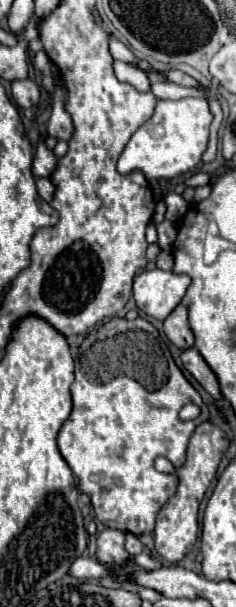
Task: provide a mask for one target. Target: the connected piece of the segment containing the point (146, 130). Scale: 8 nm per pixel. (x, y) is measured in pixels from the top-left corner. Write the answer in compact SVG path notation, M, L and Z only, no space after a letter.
M203 98L157 100L153 118L139 126L137 132L131 136L123 154L119 156L117 170L121 174L141 170L151 182L157 182L161 178L169 180L193 170L201 162L201 154L207 148L211 122L213 114L209 110L209 102Z

